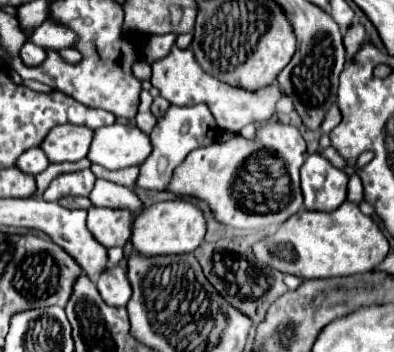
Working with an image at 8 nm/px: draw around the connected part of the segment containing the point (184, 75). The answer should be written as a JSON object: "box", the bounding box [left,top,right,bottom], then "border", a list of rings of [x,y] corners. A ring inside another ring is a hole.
{"box":[150,45,280,133],"border":[[[172,45],[170,53],[166,57],[152,63],[150,83],[172,105],[198,105],[198,103],[208,105],[218,127],[224,131],[232,131],[232,133],[238,133],[248,123],[268,121],[274,115],[276,101],[280,99],[280,87],[276,83],[272,83],[270,87],[258,89],[258,91],[242,91],[240,87],[230,87],[230,85],[206,75],[206,71],[202,71],[202,67],[198,67],[192,51],[178,49],[176,45]]]}

